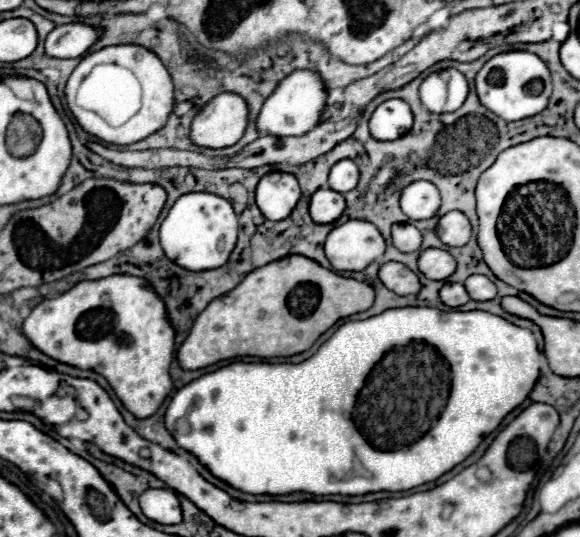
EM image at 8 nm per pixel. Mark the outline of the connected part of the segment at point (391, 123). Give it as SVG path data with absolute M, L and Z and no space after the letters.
M404 100L382 102L370 118L370 134L376 140L396 140L412 128L412 110Z

